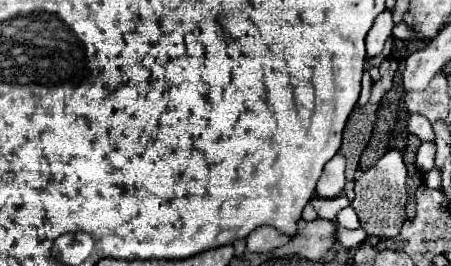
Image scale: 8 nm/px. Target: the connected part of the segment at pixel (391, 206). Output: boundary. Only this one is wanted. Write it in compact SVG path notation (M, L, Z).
M398 150L386 152L376 162L376 166L362 172L360 178L356 180L354 192L356 192L356 198L352 200L352 208L356 210L360 224L368 234L380 236L380 238L394 238L400 234L402 224L406 220L404 208L408 202L408 194L406 194L406 166Z

